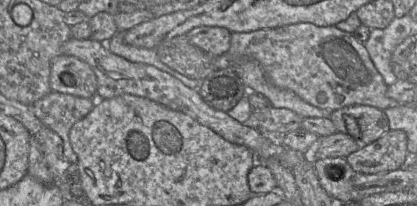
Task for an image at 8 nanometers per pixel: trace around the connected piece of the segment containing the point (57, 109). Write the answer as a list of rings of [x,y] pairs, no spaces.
[[[50,92],[27,105],[33,114],[62,140],[63,156],[67,161],[68,175],[76,175],[77,157],[69,141],[69,131],[94,107],[96,98],[81,98],[59,92]]]

